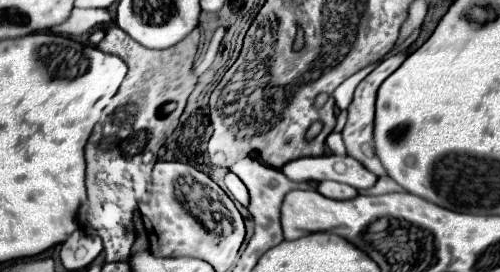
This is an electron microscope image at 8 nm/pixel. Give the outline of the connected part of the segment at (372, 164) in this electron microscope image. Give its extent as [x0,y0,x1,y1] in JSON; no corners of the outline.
[341,51,407,177]

